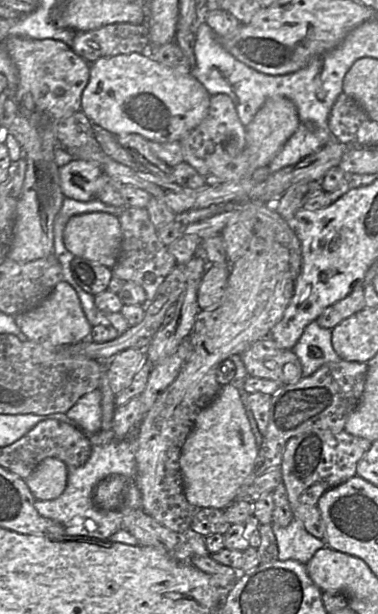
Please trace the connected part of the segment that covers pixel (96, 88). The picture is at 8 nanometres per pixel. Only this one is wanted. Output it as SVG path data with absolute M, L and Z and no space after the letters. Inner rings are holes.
M137 52L102 57L89 64L90 76L82 92L80 110L94 125L103 127L113 135L136 133L149 141L180 141L198 126L208 113L210 94L191 73L178 72Z

